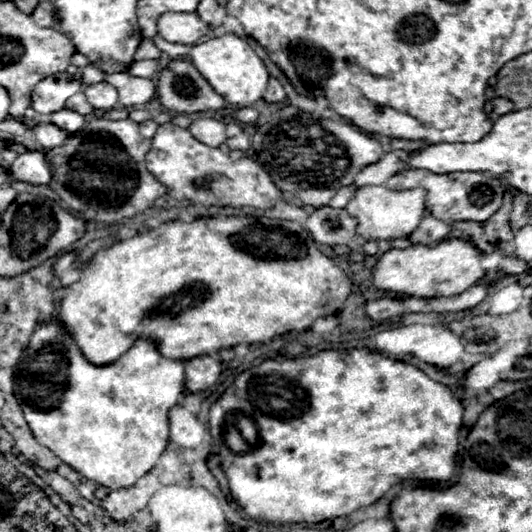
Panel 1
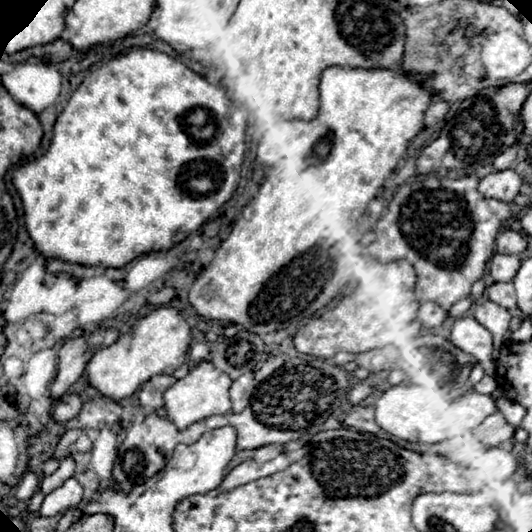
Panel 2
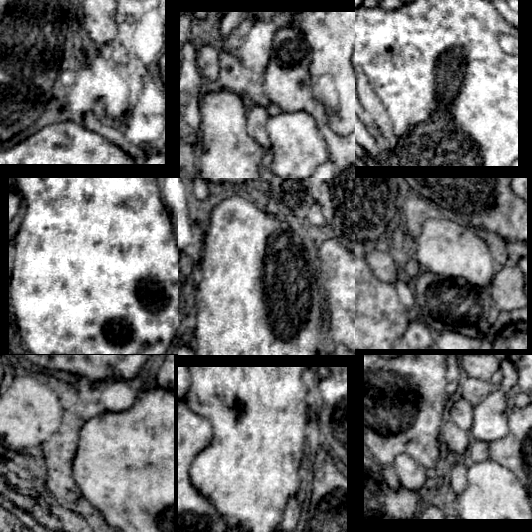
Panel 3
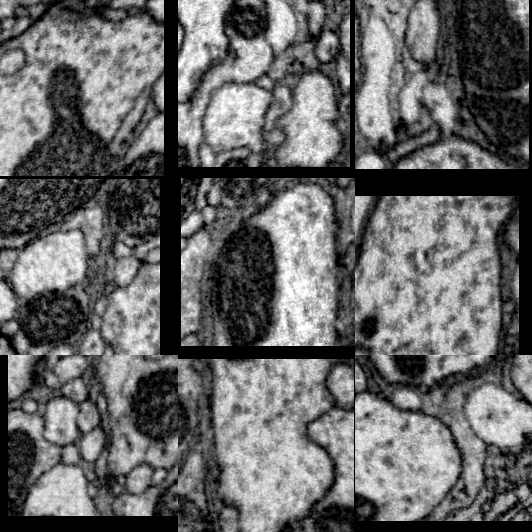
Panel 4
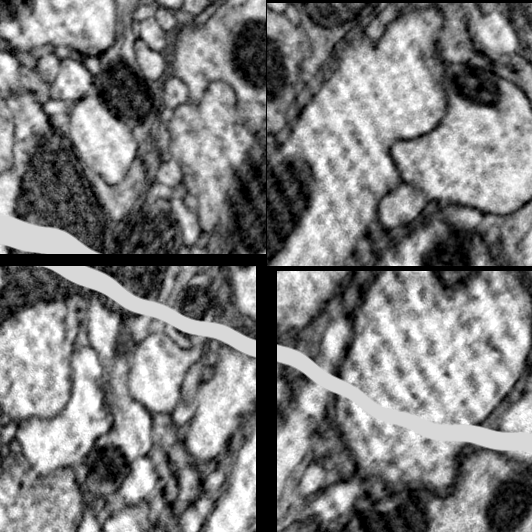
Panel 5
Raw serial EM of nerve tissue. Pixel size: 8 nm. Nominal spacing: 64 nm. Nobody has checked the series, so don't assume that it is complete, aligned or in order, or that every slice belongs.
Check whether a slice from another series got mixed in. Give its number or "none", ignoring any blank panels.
none

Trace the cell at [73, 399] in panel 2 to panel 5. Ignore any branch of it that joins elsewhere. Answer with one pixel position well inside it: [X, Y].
[189, 481]

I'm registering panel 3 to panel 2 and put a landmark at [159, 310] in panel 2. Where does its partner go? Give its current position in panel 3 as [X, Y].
[210, 176]

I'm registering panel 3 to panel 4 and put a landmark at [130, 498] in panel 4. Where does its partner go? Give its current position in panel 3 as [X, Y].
[417, 494]

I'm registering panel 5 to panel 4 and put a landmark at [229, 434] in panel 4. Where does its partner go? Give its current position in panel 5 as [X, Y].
[328, 103]

